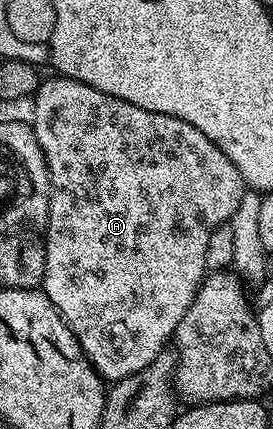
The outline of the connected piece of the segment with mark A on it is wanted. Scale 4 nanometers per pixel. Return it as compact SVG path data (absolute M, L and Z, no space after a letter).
M52 75L52 78L41 80L36 88L32 105L30 124L38 139L38 147L42 147L46 167L48 168L48 234L42 237L44 246L44 284L42 292L54 303L54 307L62 315L62 319L74 331L82 351L88 356L88 362L96 368L105 382L115 383L142 371L150 359L154 359L173 340L178 323L182 323L182 315L194 303L200 284L204 282L208 264L206 263L206 243L210 243L210 235L220 225L231 222L234 211L246 190L242 175L226 155L198 127L190 127L182 119L174 115L162 115L158 111L146 111L146 107L134 107L134 103L126 103L126 99L118 99L114 95L106 95L78 79Z

